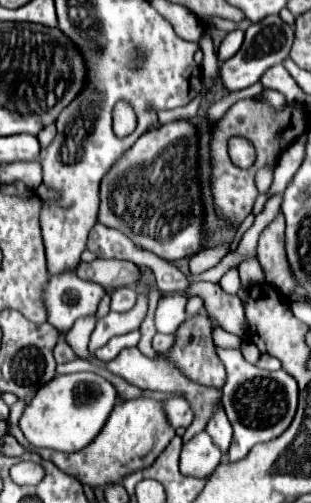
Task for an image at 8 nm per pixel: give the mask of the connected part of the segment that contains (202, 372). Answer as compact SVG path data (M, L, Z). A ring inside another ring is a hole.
M199 313L193 315L189 319L185 319L177 333L175 333L175 345L165 353L165 357L185 375L189 377L193 383L199 385L207 385L207 387L215 387L221 389L225 385L227 373L223 369L223 363L215 351L215 343L213 343L213 319L207 313Z

